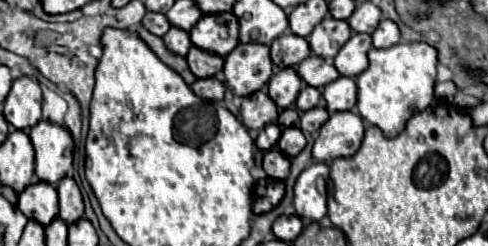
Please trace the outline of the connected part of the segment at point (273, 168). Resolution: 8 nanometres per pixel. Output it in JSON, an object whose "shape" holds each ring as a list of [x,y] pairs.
{"shape":[[[273,148],[273,150],[265,152],[263,168],[265,168],[267,176],[277,178],[277,180],[285,180],[289,174],[289,158],[281,150]]]}

